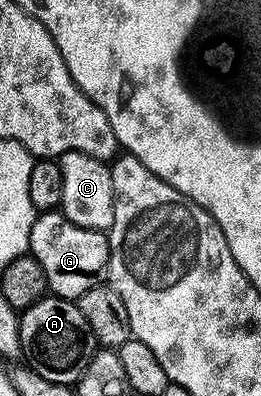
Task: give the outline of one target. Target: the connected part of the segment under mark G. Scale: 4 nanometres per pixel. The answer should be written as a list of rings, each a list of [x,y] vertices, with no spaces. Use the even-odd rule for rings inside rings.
[[[62,212],[37,213],[30,228],[28,248],[32,258],[42,264],[49,291],[57,298],[79,300],[82,292],[90,292],[90,288],[101,285],[108,277],[110,248],[107,233],[102,230],[78,228],[78,224],[66,220]]]

